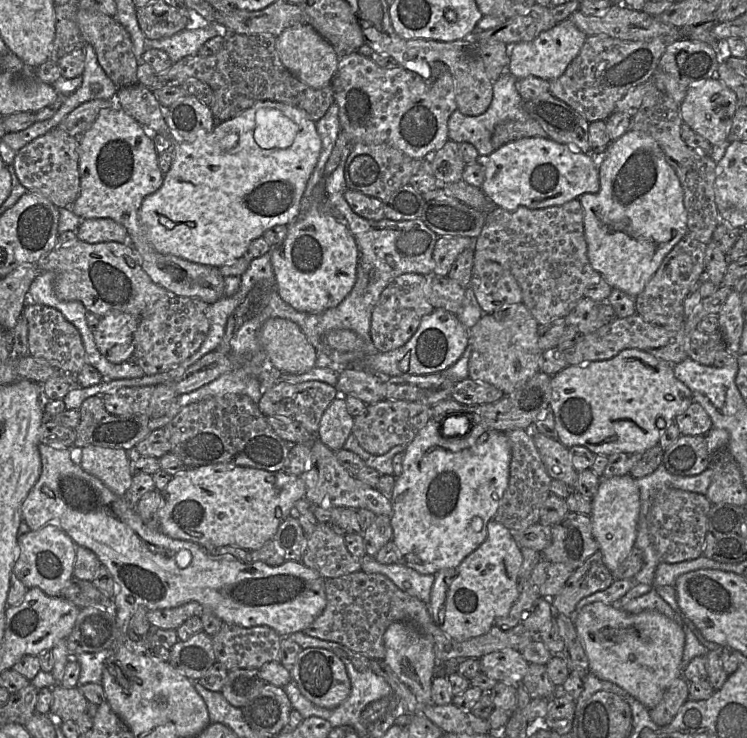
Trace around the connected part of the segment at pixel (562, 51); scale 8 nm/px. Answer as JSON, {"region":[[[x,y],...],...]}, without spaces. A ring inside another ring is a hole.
{"region":[[[565,19],[543,31],[531,41],[510,46],[510,61],[507,72],[518,80],[528,76],[535,76],[548,81],[555,80],[578,56],[586,38],[586,34],[579,30],[570,19]]]}

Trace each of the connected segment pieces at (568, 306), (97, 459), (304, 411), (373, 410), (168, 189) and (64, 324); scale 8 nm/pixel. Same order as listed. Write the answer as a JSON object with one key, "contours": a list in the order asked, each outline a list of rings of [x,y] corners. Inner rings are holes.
{"contours":[[[[579,199],[542,209],[519,207],[515,211],[507,211],[500,207],[491,207],[486,213],[481,233],[475,239],[473,255],[473,265],[493,261],[511,272],[521,288],[522,304],[527,307],[539,325],[565,318],[575,304],[584,297],[593,277],[599,275],[592,268],[587,256],[584,211]]],[[[90,445],[82,448],[80,466],[113,493],[124,497],[132,483],[132,456],[123,449]]],[[[281,381],[264,392],[258,402],[258,407],[265,416],[283,416],[297,421],[316,436],[323,413],[339,395],[336,386],[321,381],[302,383]]],[[[385,398],[367,405],[366,410],[354,418],[352,434],[368,453],[383,455],[397,445],[409,445],[430,419],[431,406],[429,405]]],[[[260,101],[235,117],[218,122],[211,132],[198,136],[192,142],[174,142],[174,147],[173,161],[170,169],[164,175],[163,184],[142,201],[139,210],[140,222],[145,227],[147,237],[157,252],[177,256],[196,264],[220,268],[243,257],[251,242],[262,236],[266,230],[277,225],[290,225],[300,216],[301,200],[307,182],[317,165],[322,143],[316,129],[316,123],[305,111],[285,103]]],[[[28,303],[22,316],[28,325],[28,354],[46,360],[52,367],[76,375],[87,364],[85,348],[78,329],[60,311],[41,304]]]]}

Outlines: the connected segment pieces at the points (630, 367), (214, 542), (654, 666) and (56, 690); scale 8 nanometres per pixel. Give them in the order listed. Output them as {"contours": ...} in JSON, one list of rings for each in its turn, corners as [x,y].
{"contours":[[[[639,349],[622,350],[608,360],[568,365],[552,376],[550,384],[557,439],[568,448],[583,446],[596,455],[645,452],[658,445],[662,429],[657,427],[657,419],[664,419],[666,428],[667,421],[674,421],[693,403],[689,388],[675,377],[673,365]]],[[[219,463],[189,468],[185,472],[173,476],[164,490],[160,492],[162,495],[162,504],[159,509],[160,530],[167,536],[173,539],[186,540],[196,543],[209,552],[222,546],[233,546],[247,551],[252,551],[260,549],[267,541],[273,539],[278,527],[287,517],[290,516],[291,509],[295,507],[297,501],[305,498],[306,485],[300,476],[288,475],[284,471],[269,472],[252,467]]],[[[595,602],[579,611],[574,626],[588,657],[590,672],[620,686],[649,710],[660,703],[671,682],[682,677],[684,630],[658,611],[628,613],[620,607]]],[[[55,685],[52,688],[52,694],[51,712],[63,721],[76,721],[80,715],[87,712],[88,701],[79,687],[64,688],[61,685]]]]}

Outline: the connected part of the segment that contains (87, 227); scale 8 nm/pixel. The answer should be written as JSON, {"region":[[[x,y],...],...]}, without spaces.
{"region":[[[109,218],[82,220],[76,230],[76,234],[79,240],[91,244],[103,242],[128,244],[126,229],[121,224]]]}

